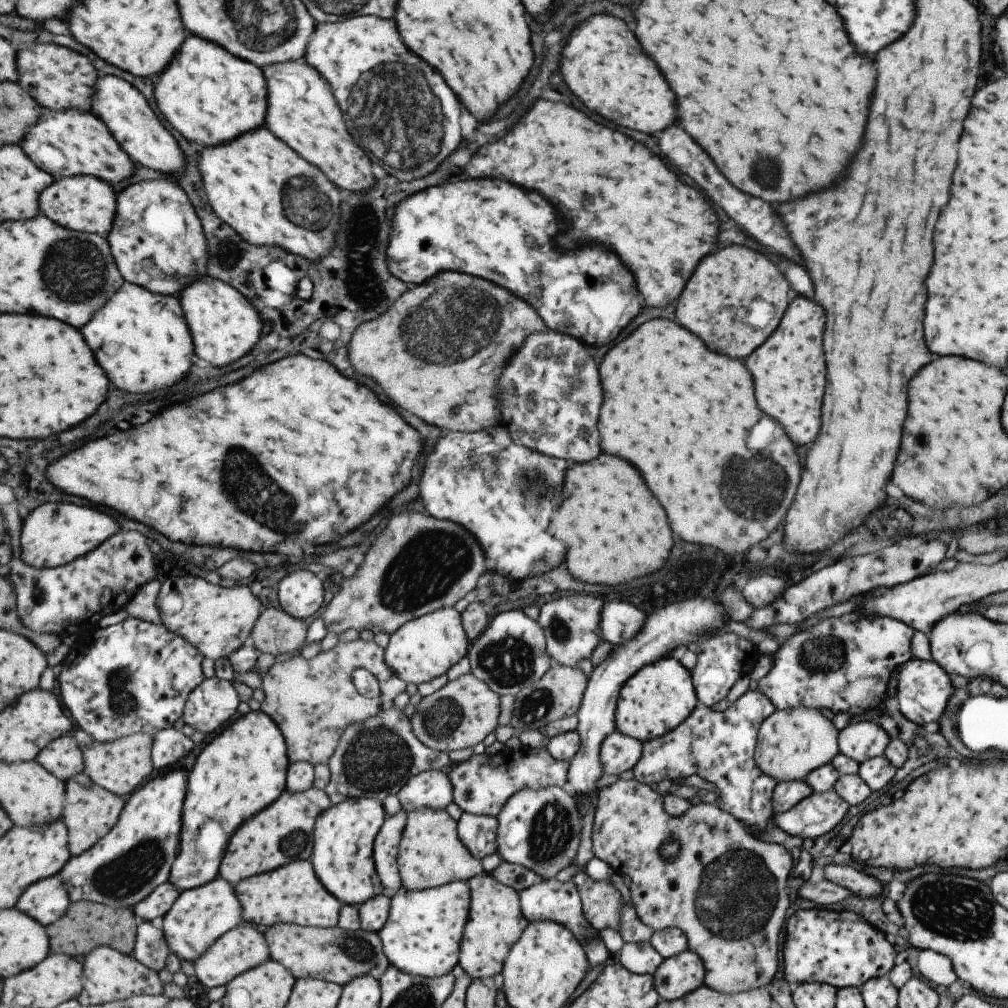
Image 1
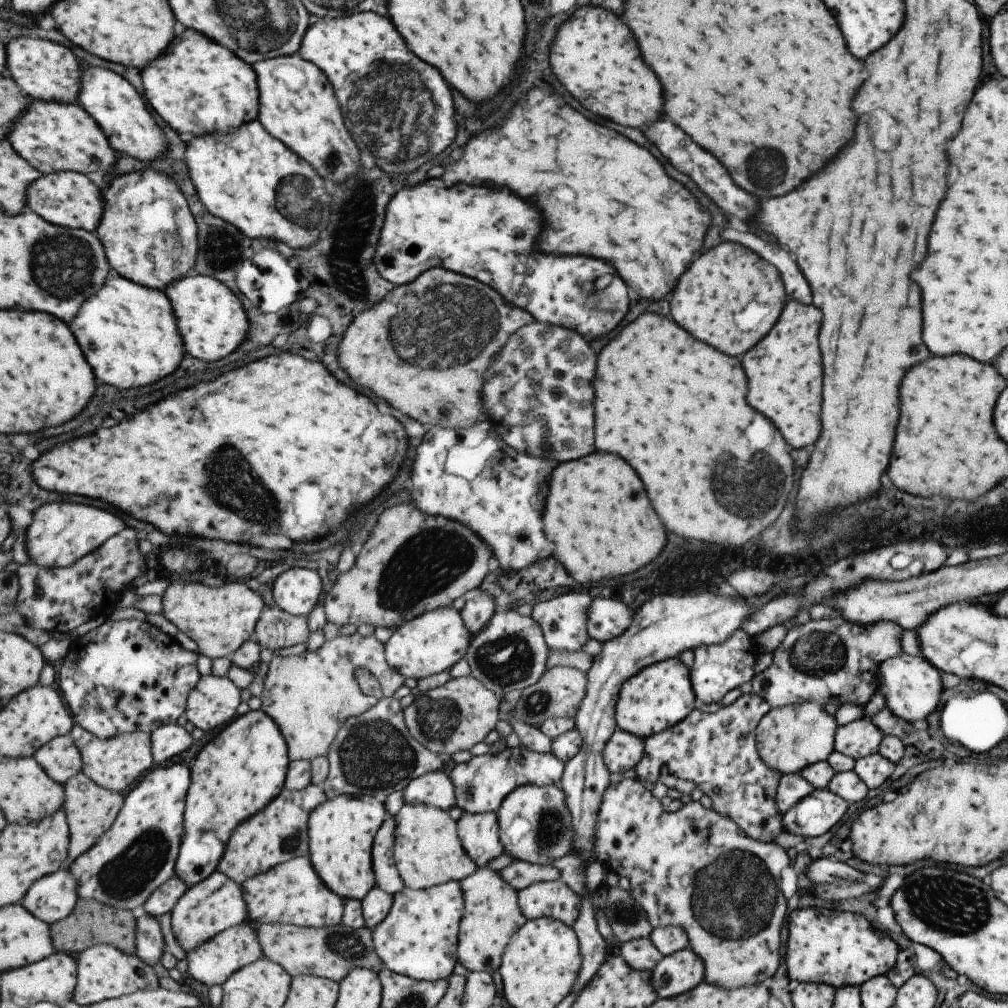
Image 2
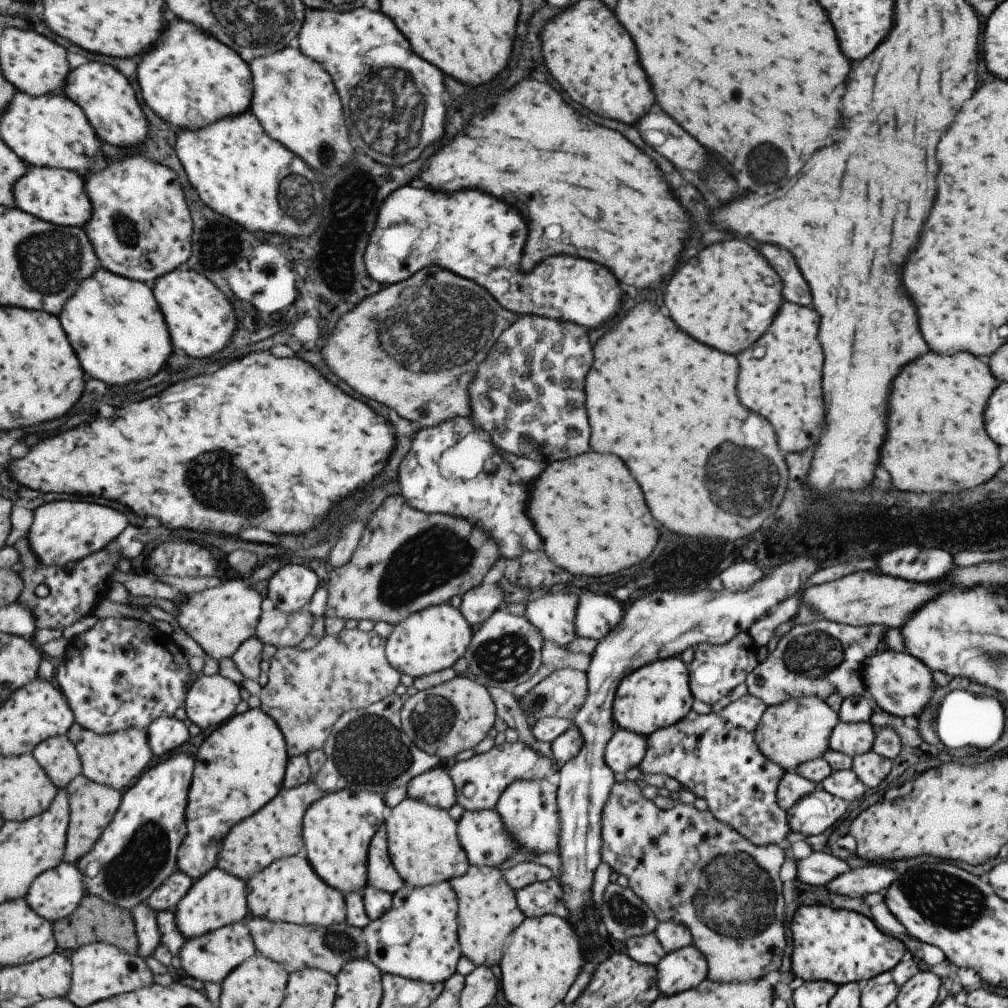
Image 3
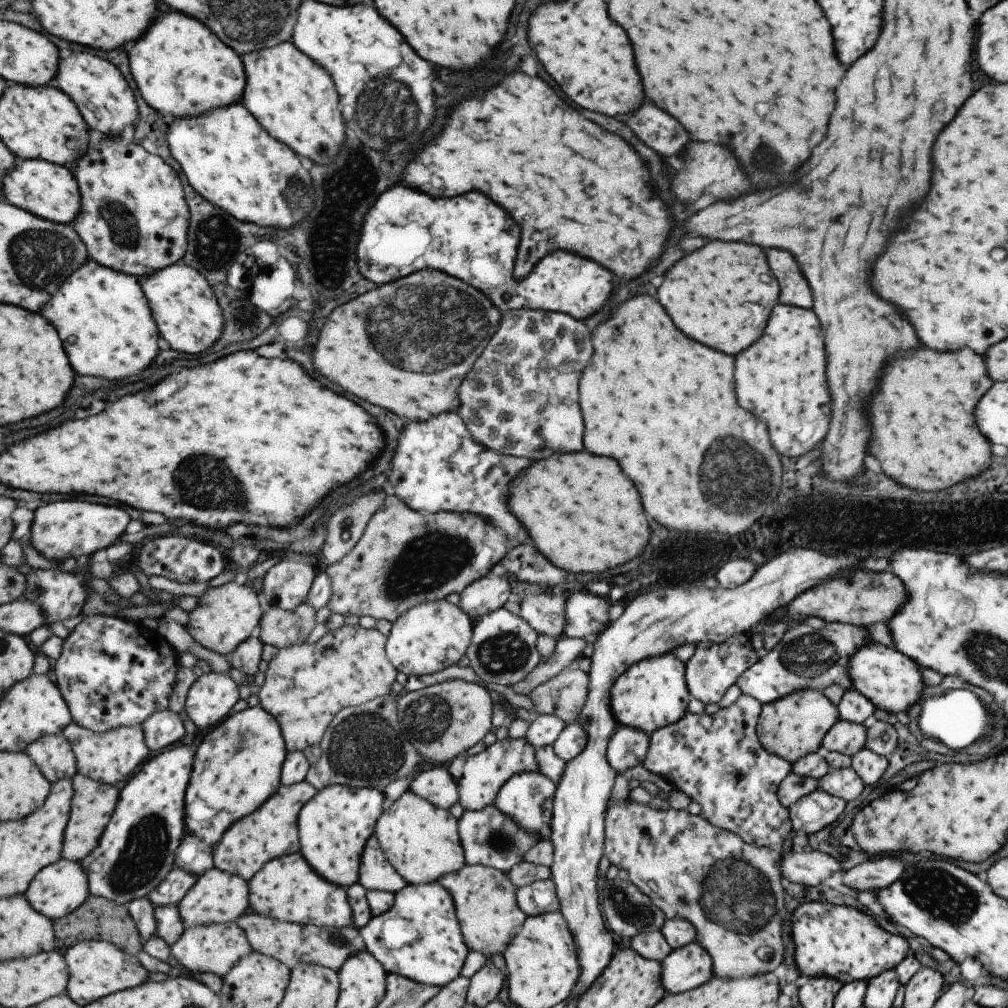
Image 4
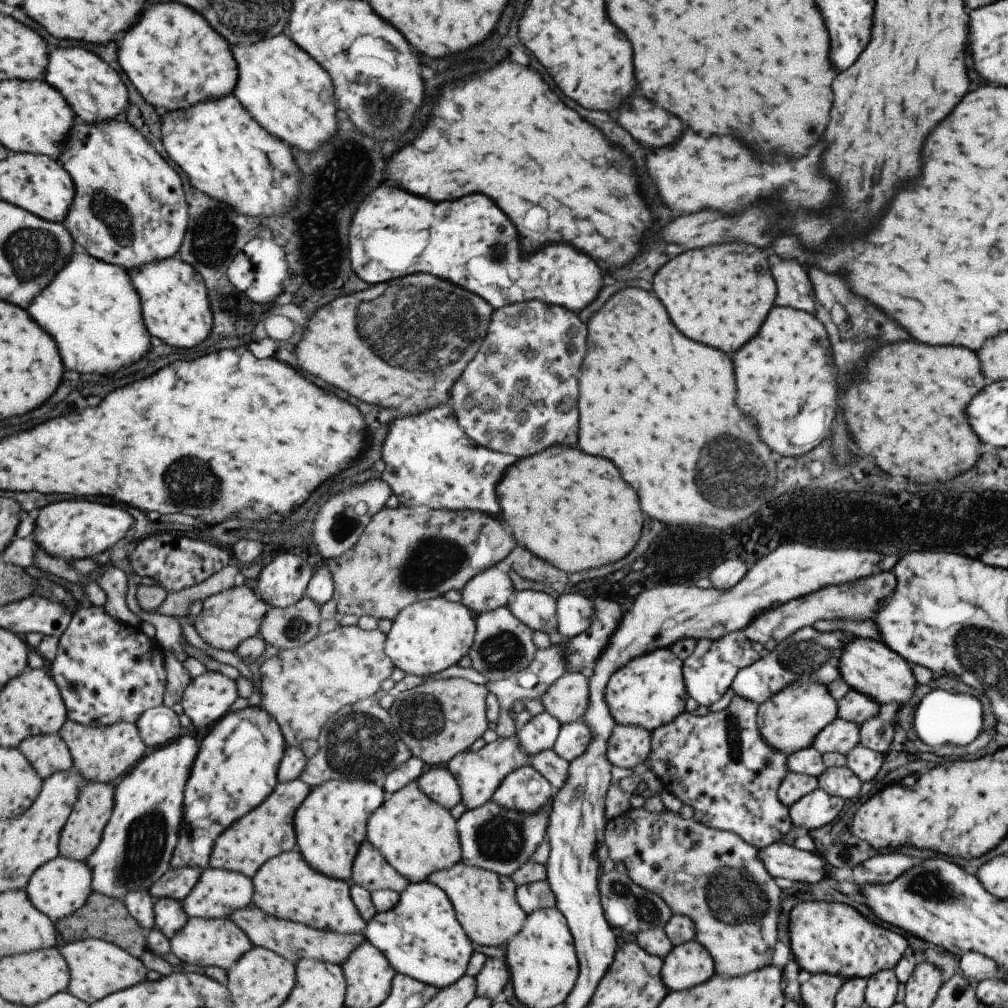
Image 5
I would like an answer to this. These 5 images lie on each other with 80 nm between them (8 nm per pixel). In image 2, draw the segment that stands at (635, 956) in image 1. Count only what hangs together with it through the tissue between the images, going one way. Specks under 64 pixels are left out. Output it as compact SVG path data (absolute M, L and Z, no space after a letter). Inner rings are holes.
M648 938L622 942L618 949L619 956L636 971L651 971L663 957Z

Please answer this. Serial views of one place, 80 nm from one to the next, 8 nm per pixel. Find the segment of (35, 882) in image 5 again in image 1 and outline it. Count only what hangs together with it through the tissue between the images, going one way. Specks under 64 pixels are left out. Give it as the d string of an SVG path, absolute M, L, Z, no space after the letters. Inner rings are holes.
M59 874L32 884L16 908L48 927L63 918L71 904L71 892Z

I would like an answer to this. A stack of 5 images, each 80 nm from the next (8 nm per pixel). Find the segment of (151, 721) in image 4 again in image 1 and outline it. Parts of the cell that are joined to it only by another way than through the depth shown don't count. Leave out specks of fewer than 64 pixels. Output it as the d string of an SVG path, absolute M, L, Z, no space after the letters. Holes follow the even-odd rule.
M163 729L154 736L152 759L157 770L169 768L175 762L183 760L193 750L193 740L185 736L181 730Z

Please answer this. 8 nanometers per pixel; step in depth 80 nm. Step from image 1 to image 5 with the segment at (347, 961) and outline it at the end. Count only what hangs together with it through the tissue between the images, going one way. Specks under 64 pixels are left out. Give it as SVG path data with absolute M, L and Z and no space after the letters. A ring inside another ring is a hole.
M254 905L240 911L227 913L226 917L236 922L239 928L244 929L255 947L263 947L280 954L295 966L301 959L313 959L343 966L352 952L366 941L364 934L343 935L340 932L321 930L297 921L283 920L271 916Z

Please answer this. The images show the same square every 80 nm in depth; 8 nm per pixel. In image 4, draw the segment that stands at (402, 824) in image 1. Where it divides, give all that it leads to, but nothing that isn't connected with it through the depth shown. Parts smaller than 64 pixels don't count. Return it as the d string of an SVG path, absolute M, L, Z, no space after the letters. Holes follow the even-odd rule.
M375 836L369 839L365 847L360 870L360 883L367 889L391 891L397 894L408 882L400 872L389 862L380 840Z

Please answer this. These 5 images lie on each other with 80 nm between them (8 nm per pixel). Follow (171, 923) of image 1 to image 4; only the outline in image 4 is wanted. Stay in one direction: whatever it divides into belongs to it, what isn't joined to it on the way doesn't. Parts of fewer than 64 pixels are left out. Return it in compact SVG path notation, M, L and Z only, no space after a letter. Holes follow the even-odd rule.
M212 868L201 875L189 894L178 904L181 918L186 928L205 925L237 922L240 916L251 911L250 886L244 877L225 872L220 868Z

